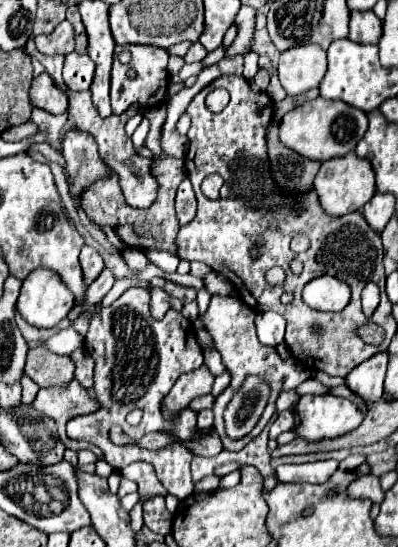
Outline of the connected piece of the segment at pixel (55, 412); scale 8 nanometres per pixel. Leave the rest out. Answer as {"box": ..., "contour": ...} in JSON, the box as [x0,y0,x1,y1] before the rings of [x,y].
{"box":[33,380,99,450],"contour":[[[71,380],[69,386],[61,388],[61,386],[53,386],[53,388],[41,388],[33,406],[53,418],[57,422],[57,428],[59,428],[59,438],[61,442],[71,448],[71,450],[97,450],[93,444],[89,442],[79,442],[79,440],[71,440],[67,434],[65,434],[65,424],[75,418],[75,416],[83,416],[83,414],[93,414],[99,410],[99,402],[93,400],[89,396],[89,392],[77,382],[77,380]]]}

